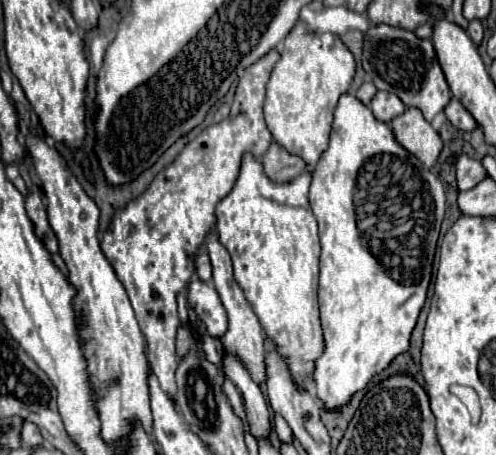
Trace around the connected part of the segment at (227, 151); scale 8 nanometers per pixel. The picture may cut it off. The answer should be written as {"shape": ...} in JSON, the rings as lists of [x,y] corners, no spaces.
{"shape":[[[270,50],[264,58],[246,68],[238,82],[230,116],[198,134],[176,160],[154,178],[144,194],[116,210],[110,228],[100,241],[101,250],[124,284],[140,330],[146,336],[152,372],[170,396],[176,394],[176,332],[180,328],[176,296],[186,290],[196,272],[194,260],[202,250],[206,234],[216,224],[216,204],[234,188],[244,152],[262,158],[272,142],[262,106],[270,72],[278,60],[280,52]]]}

